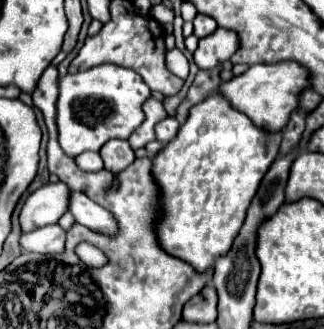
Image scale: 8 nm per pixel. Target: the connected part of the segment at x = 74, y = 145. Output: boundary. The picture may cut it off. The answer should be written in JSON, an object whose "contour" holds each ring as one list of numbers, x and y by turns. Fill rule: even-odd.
{"contour":[[98,65,76,75,64,75,60,79,60,97,56,103,56,125,62,151,76,157,84,151,98,151,108,139,128,139,144,121,142,103,148,97,150,89,140,75,118,65]]}

